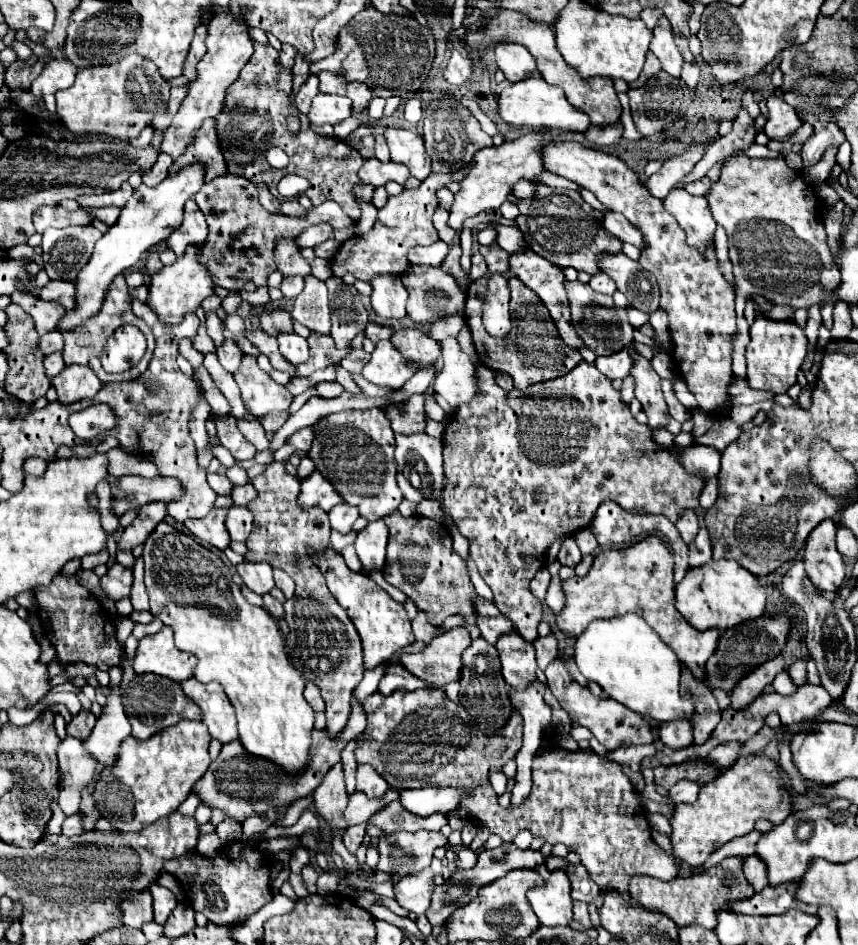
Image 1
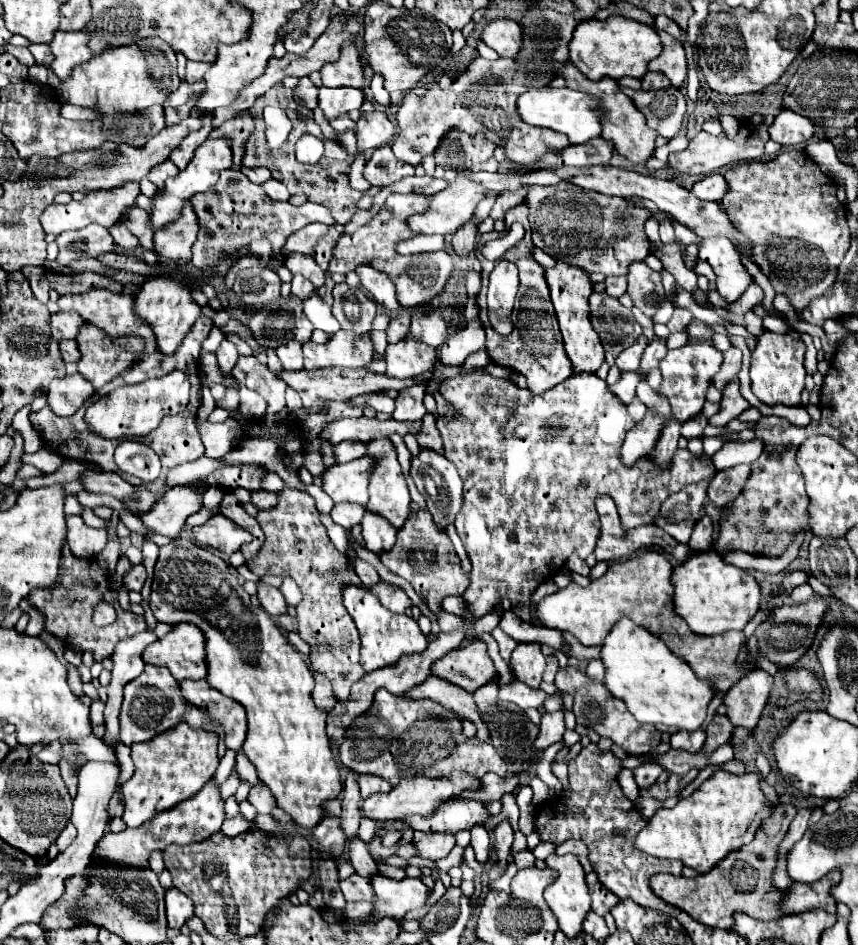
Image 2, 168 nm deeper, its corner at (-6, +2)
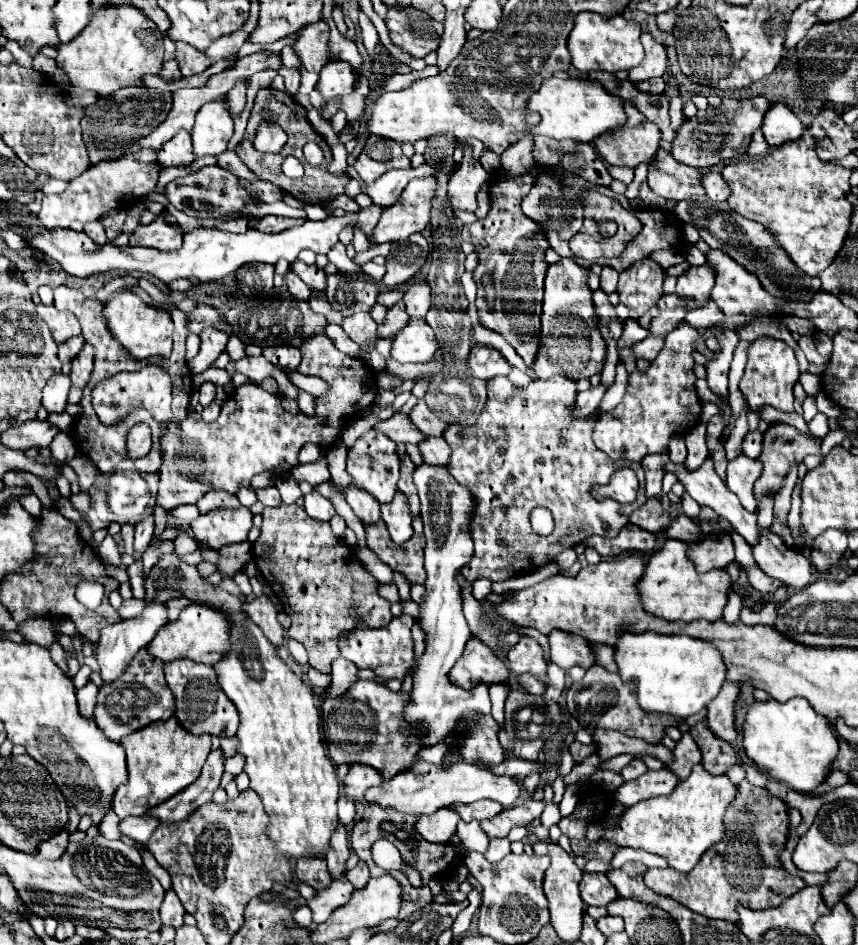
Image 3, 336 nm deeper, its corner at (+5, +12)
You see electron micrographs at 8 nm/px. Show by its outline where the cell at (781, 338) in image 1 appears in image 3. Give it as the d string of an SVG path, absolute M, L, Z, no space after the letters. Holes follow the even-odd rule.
M758 338L750 344L748 350L748 364L740 382L740 392L746 398L746 404L752 412L760 412L764 406L772 406L782 412L794 412L794 394L792 388L800 378L798 362L792 348L774 338Z

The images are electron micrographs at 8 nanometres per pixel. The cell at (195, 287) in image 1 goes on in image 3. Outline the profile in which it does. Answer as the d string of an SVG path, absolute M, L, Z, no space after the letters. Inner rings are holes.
M120 290L104 304L104 316L112 336L122 344L122 348L126 348L126 352L132 358L146 360L150 356L164 356L164 358L170 356L174 326L168 312L156 312L150 306L146 306L136 294Z

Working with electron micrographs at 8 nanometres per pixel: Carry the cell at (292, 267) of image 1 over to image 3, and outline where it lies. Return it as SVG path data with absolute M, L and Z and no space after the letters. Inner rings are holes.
M296 260L292 264L292 270L312 288L312 290L326 290L326 274L322 268L318 266L308 266L300 260Z

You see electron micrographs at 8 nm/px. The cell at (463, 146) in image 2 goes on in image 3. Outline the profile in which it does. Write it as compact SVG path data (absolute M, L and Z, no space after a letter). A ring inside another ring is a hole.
M458 142L464 148L464 157L457 170L448 181L447 196L452 208L466 208L468 212L476 210L476 194L482 184L488 180L488 172L482 168L478 158L472 156L470 146Z

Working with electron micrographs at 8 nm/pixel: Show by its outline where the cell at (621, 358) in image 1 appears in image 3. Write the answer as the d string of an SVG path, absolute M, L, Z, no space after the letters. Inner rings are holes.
M628 320L624 324L624 334L622 334L622 340L618 342L618 348L626 348L626 346L632 346L636 342L642 342L648 336L650 336L650 332L644 330L636 320Z

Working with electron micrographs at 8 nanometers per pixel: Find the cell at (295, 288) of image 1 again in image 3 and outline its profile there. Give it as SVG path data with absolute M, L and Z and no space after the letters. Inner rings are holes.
M288 272L286 274L286 284L288 284L288 290L290 294L296 298L296 300L308 300L312 290L294 274L294 272Z

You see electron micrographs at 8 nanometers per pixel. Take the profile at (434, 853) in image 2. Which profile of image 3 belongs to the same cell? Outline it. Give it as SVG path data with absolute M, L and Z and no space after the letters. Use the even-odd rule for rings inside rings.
M438 810L430 816L420 816L416 824L416 832L422 834L424 840L446 844L456 834L456 824L460 822L460 816L454 810Z

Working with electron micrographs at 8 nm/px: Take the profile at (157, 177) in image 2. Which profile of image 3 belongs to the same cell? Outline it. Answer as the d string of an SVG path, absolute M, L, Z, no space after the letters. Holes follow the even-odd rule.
M164 214L156 218L148 228L136 228L130 236L128 246L146 246L146 248L156 248L156 250L178 250L182 246L182 234L166 224Z

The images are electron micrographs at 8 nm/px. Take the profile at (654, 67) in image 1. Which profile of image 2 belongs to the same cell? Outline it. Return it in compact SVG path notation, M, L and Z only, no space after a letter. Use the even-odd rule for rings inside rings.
M647 72L645 78L641 78L643 82L643 90L657 90L657 88L667 88L671 82L667 76L663 76L661 72Z

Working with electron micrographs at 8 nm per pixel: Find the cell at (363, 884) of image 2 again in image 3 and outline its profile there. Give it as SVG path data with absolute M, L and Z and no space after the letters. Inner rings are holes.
M346 878L334 880L330 884L330 888L316 892L314 898L306 900L306 906L312 910L312 922L322 924L338 906L342 906L350 900L352 892L354 892L354 888L350 886L350 882Z

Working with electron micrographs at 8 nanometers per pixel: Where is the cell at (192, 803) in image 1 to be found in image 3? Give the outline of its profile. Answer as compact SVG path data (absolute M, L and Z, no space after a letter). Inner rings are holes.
M142 648L134 660L126 666L122 676L112 680L110 684L100 686L98 690L98 704L94 708L94 722L98 728L114 742L120 742L124 736L156 722L156 720L166 720L162 716L172 716L174 714L174 696L172 692L164 686L164 664L162 660L154 658L148 654L146 648Z

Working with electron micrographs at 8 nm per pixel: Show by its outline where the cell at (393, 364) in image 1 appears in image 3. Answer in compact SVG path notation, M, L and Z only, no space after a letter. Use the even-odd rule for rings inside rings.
M410 320L410 324L396 334L390 354L398 362L430 362L436 350L434 330L424 320Z

